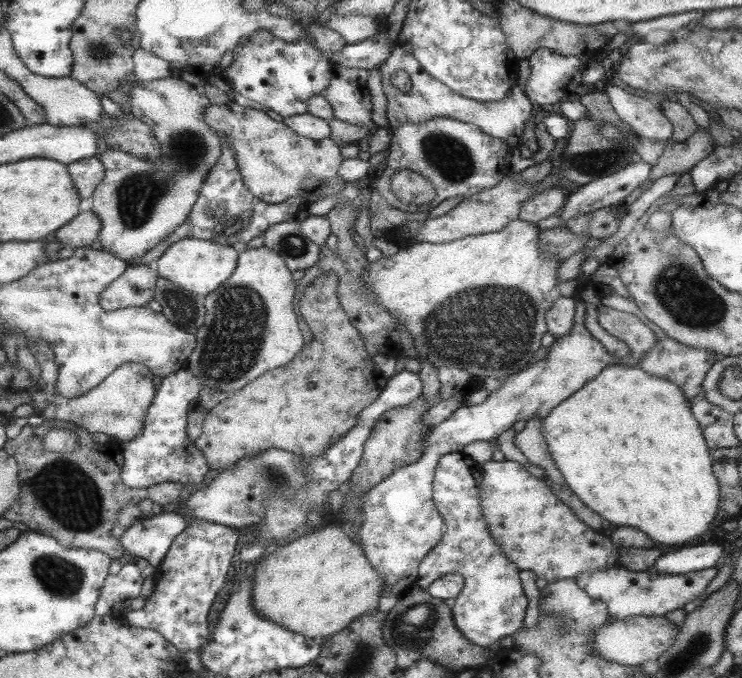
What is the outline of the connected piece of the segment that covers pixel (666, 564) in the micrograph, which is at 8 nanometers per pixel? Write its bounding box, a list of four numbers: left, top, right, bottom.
[651,540,724,575]

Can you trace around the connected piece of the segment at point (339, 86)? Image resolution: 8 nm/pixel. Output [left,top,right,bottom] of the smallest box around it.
[322,65,374,129]

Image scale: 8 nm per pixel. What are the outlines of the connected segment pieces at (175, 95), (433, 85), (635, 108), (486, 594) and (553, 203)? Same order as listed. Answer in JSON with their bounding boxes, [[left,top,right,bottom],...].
[[89,71,221,262],[379,46,533,142],[608,86,673,143],[417,452,528,646],[519,187,567,223]]

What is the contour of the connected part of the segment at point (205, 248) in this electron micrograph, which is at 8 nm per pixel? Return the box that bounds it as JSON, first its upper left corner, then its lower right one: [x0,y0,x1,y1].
[156,237,238,297]

